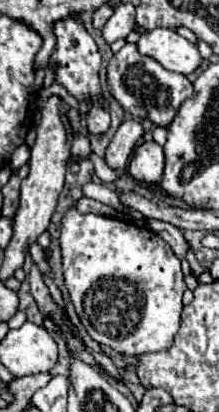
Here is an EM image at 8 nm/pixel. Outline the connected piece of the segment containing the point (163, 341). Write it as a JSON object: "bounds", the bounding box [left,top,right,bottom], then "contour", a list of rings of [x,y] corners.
{"bounds":[60,205,186,357],"contour":[[[72,205],[62,217],[60,249],[66,291],[96,343],[130,357],[172,345],[180,329],[186,283],[180,259],[160,235],[128,219],[82,215]]]}

